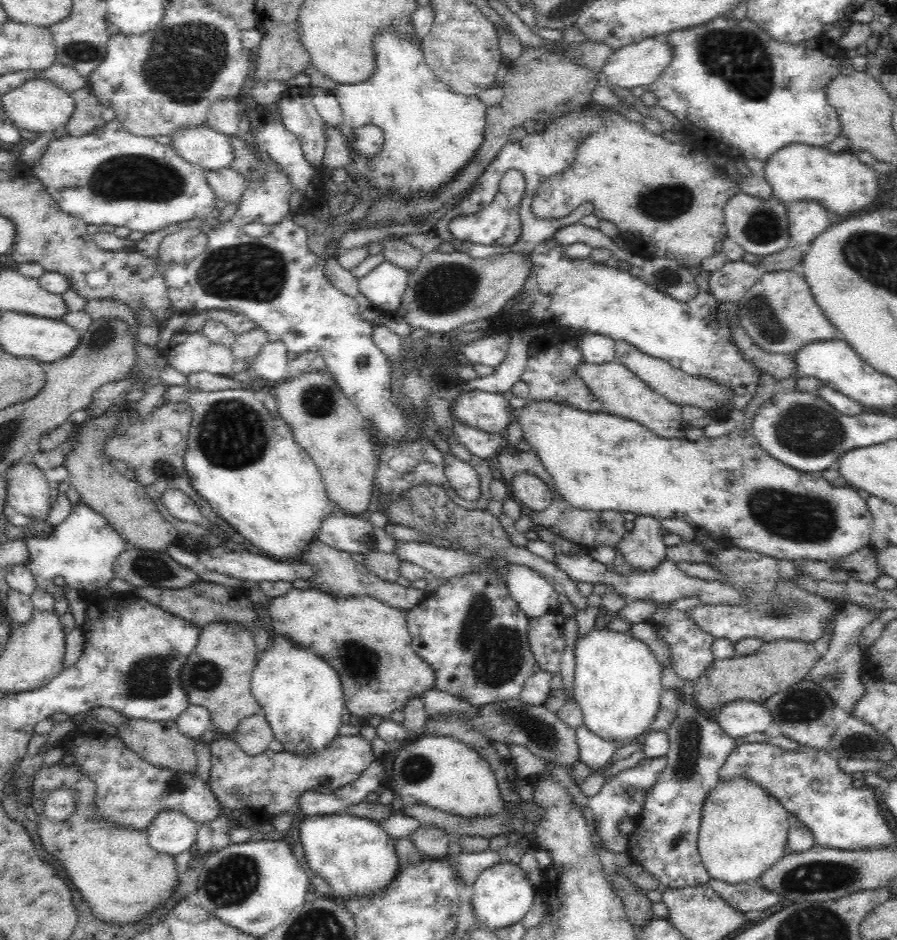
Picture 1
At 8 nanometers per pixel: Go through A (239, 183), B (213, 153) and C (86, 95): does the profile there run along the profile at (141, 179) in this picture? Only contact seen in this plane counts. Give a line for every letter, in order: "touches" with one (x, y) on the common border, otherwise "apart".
A: touches (209, 184)
B: touches (187, 160)
C: touches (86, 133)

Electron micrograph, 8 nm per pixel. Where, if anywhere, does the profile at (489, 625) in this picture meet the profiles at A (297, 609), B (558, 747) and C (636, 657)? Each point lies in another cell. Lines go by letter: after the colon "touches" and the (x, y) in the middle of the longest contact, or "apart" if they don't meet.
A: touches (415, 652)
B: touches (496, 699)
C: apart

